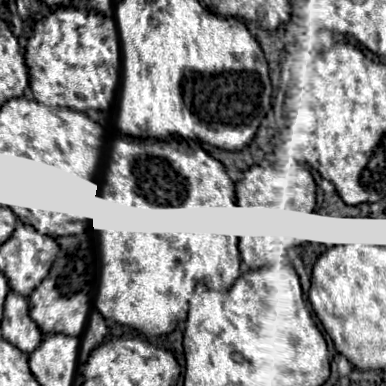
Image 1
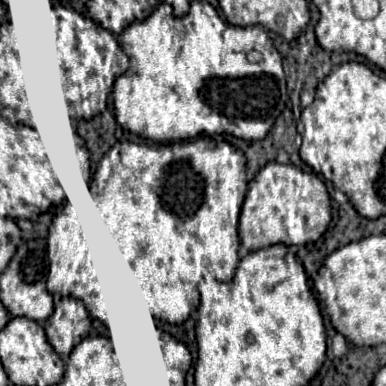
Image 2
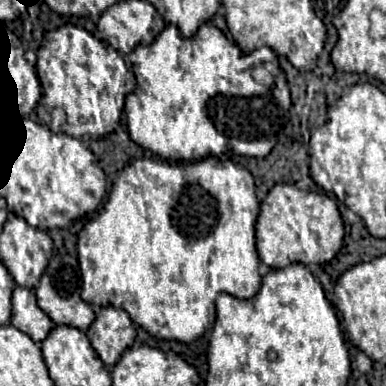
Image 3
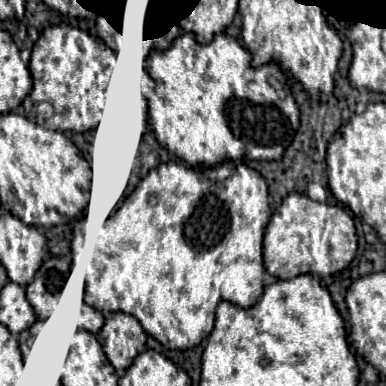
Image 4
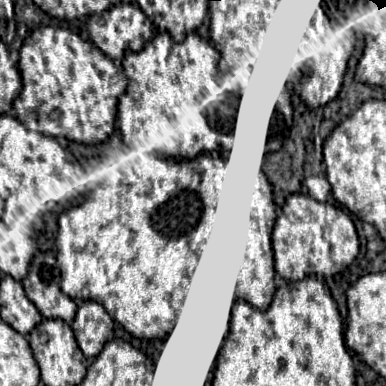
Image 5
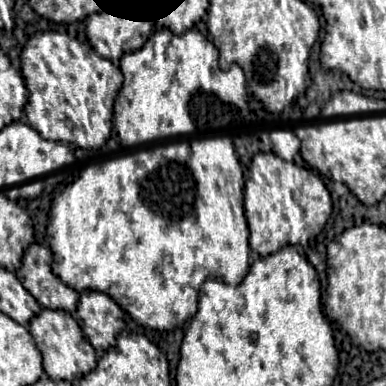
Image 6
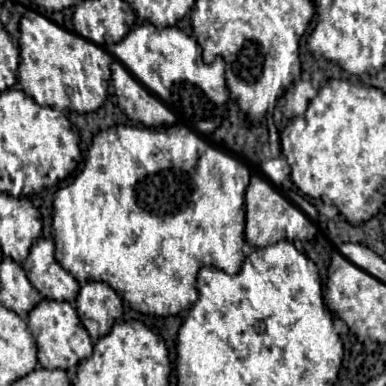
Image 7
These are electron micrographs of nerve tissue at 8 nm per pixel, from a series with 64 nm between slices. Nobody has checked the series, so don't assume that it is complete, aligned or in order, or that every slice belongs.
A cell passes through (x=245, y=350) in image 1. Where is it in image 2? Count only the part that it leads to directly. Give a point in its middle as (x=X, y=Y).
(x=255, y=341)

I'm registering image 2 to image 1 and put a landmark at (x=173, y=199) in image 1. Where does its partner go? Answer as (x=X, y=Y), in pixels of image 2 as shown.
(x=189, y=203)

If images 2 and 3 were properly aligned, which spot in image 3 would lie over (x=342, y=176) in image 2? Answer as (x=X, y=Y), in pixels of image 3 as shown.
(x=354, y=195)

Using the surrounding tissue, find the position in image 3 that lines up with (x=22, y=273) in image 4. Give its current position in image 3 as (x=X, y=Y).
(x=29, y=277)

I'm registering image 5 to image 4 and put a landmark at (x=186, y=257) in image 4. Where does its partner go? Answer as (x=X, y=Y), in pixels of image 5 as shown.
(x=157, y=241)

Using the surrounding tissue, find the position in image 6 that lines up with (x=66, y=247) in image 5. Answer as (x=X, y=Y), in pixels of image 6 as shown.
(x=62, y=231)

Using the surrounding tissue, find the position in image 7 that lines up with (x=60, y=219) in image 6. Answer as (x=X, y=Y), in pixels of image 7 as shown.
(x=65, y=211)

